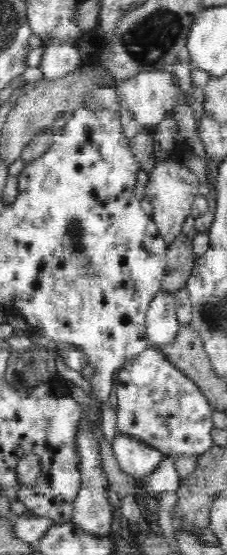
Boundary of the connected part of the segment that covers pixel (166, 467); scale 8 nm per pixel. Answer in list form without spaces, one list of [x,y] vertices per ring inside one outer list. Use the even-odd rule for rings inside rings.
[[[165,456],[158,468],[142,482],[136,482],[140,495],[159,495],[168,490],[178,491],[182,484],[182,476],[176,469],[175,457]]]

